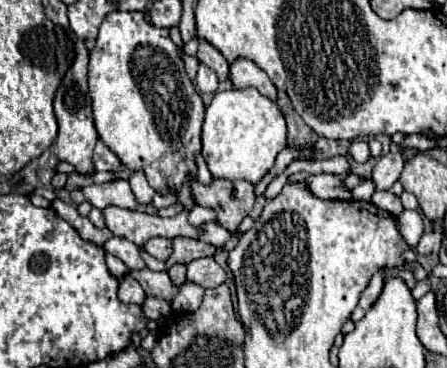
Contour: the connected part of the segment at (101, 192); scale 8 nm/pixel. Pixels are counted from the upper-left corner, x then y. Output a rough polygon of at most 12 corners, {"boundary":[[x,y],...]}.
{"boundary":[[124,180],[82,188],[94,208],[118,206],[158,214],[154,204],[136,202]]}

